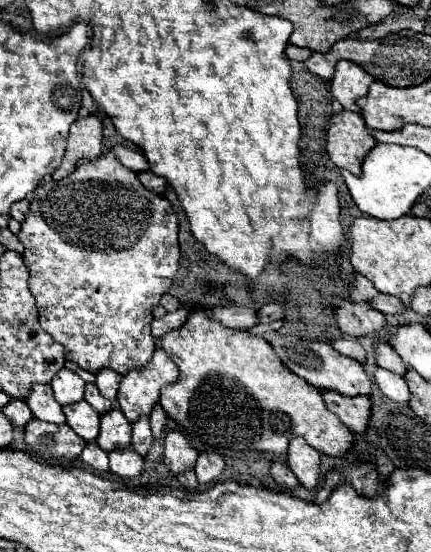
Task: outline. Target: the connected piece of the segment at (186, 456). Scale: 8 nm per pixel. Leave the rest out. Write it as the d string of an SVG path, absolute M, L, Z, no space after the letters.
M170 431L164 441L166 441L164 463L166 463L166 467L168 467L170 473L178 475L178 473L194 469L198 453L194 451L194 447L188 443L188 439L182 433Z

